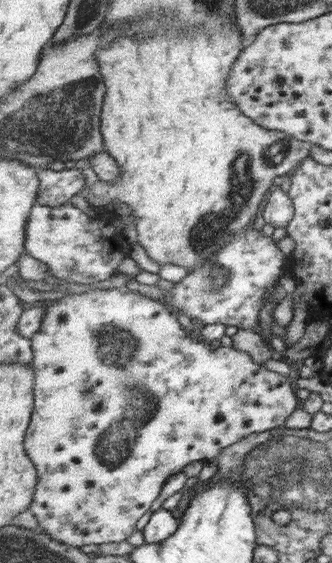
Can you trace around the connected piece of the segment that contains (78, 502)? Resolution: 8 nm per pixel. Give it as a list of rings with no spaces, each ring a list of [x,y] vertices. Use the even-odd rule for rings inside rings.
[[[125,288],[91,290],[81,294],[71,294],[49,304],[48,315],[44,319],[44,325],[41,326],[35,337],[32,337],[34,360],[31,364],[36,367],[34,391],[36,395],[36,409],[32,415],[32,422],[26,435],[25,447],[27,447],[29,458],[35,464],[37,474],[39,475],[36,494],[28,510],[36,515],[39,528],[45,534],[49,534],[53,540],[72,545],[73,547],[126,541],[135,533],[141,517],[151,509],[153,502],[159,497],[165,482],[172,475],[182,473],[183,467],[187,467],[189,463],[211,461],[216,455],[220,456],[220,453],[227,447],[235,446],[237,442],[241,442],[253,434],[284,427],[287,424],[287,420],[301,407],[302,402],[295,397],[294,374],[284,377],[279,373],[270,371],[263,367],[261,363],[257,363],[252,358],[252,355],[239,351],[237,348],[219,346],[216,349],[211,349],[209,345],[205,345],[205,342],[199,343],[199,341],[195,341],[193,334],[195,333],[187,332],[181,327],[181,323],[179,323],[175,313],[163,301],[154,300],[139,294],[139,292],[129,291]],[[169,395],[173,399],[173,405],[165,407],[163,403],[165,403],[165,399]]]

